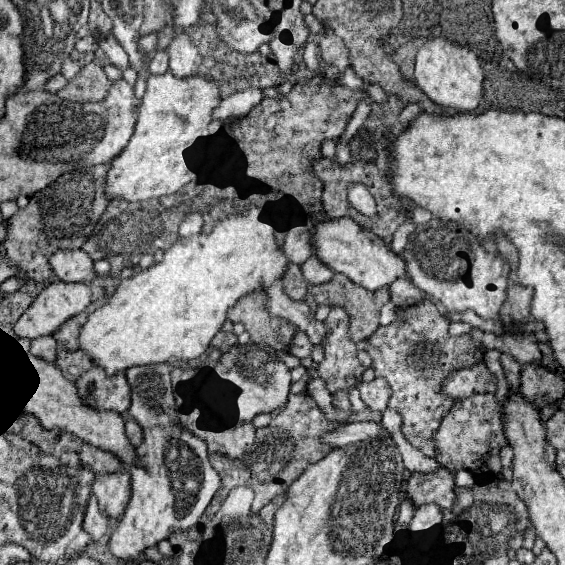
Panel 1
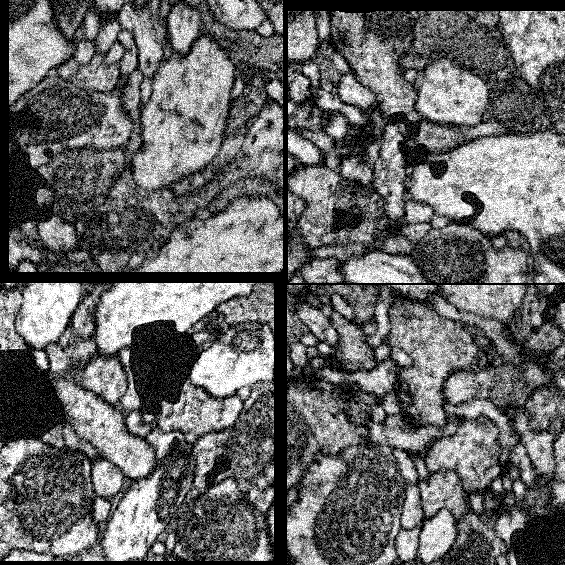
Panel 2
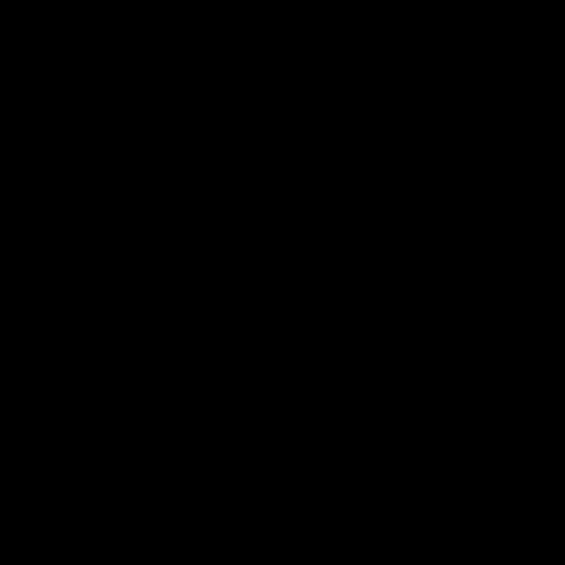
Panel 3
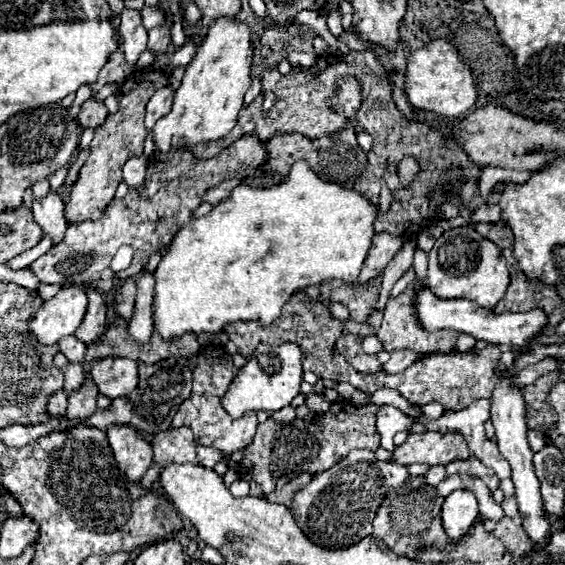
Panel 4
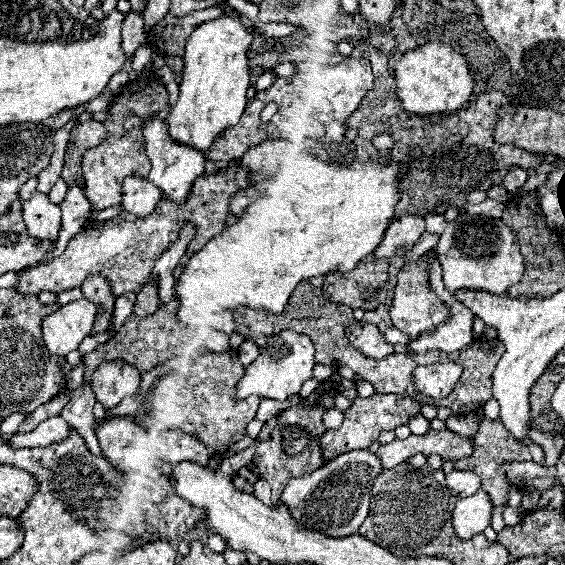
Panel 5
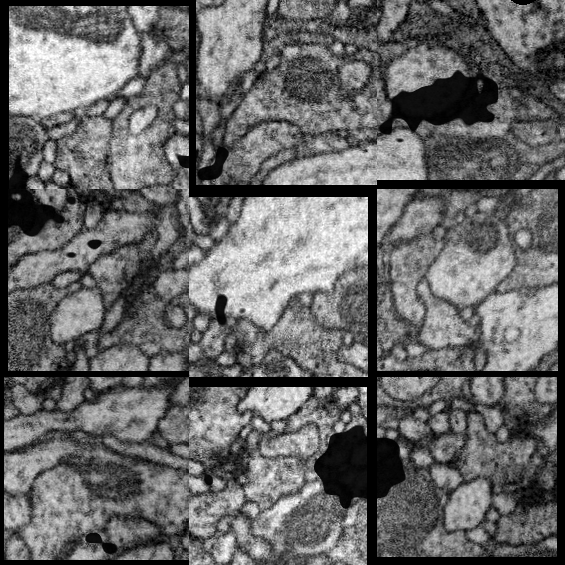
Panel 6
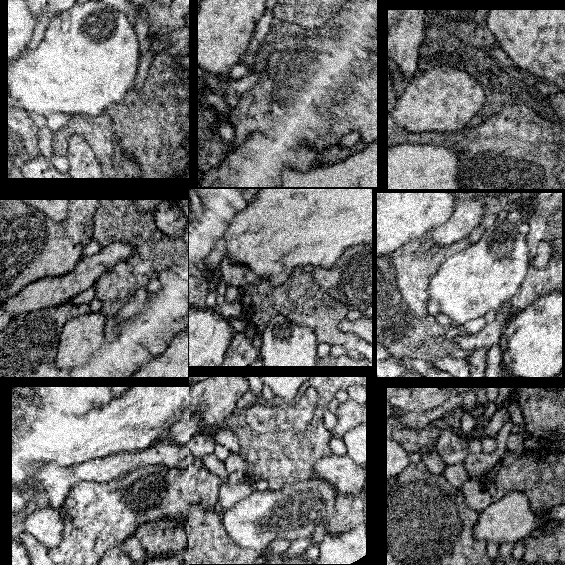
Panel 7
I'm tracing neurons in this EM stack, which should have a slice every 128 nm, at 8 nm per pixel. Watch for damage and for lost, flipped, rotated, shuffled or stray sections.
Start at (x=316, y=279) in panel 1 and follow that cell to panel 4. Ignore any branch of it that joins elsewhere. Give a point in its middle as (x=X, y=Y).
(x=384, y=246)

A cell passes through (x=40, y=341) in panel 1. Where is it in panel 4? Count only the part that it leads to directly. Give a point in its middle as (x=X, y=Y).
(x=75, y=349)

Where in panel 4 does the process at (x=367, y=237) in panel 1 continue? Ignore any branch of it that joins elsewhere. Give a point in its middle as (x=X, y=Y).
(x=513, y=331)

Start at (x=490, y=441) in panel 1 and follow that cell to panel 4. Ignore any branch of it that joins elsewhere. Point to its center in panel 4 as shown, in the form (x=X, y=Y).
(x=439, y=448)

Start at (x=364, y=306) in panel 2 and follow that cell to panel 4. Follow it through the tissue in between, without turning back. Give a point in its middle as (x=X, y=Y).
(x=362, y=299)

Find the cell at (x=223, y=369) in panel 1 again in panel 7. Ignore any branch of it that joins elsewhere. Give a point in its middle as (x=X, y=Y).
(x=288, y=351)

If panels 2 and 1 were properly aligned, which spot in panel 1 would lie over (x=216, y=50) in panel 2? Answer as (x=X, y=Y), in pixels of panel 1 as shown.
(x=214, y=67)

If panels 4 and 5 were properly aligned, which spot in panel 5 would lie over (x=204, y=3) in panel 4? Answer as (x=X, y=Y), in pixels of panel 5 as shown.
(x=192, y=15)

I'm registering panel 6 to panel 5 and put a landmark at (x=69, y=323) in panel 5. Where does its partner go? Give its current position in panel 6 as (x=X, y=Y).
(x=71, y=308)

